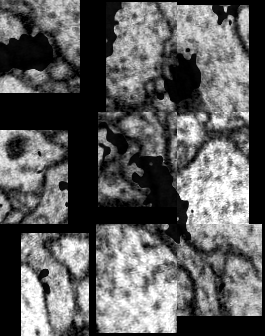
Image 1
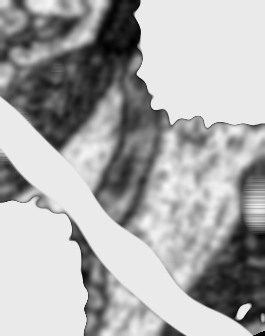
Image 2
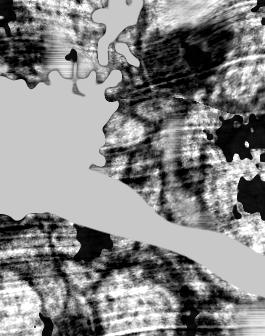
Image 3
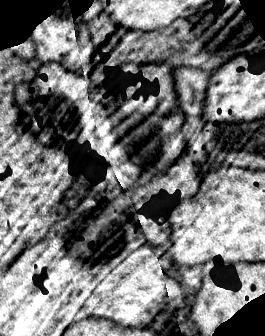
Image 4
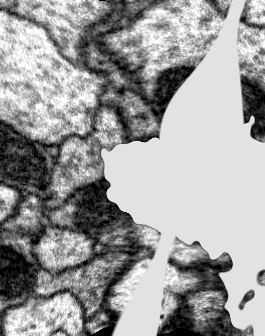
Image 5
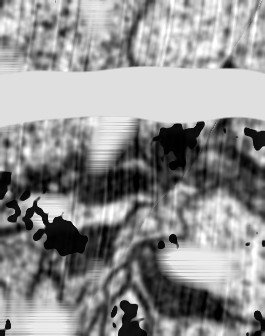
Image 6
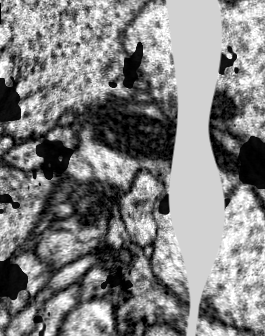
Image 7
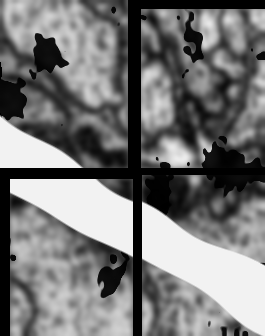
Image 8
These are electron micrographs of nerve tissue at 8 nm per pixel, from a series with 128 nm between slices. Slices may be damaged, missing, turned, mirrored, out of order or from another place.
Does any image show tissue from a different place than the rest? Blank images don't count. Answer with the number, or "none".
2

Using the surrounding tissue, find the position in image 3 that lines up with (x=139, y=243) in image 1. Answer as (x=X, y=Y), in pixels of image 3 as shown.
(x=136, y=260)

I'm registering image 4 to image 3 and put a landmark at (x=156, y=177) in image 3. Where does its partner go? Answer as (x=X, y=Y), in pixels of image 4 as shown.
(x=154, y=165)

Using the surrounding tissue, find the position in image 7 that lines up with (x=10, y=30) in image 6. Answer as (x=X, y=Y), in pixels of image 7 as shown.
(x=16, y=35)

